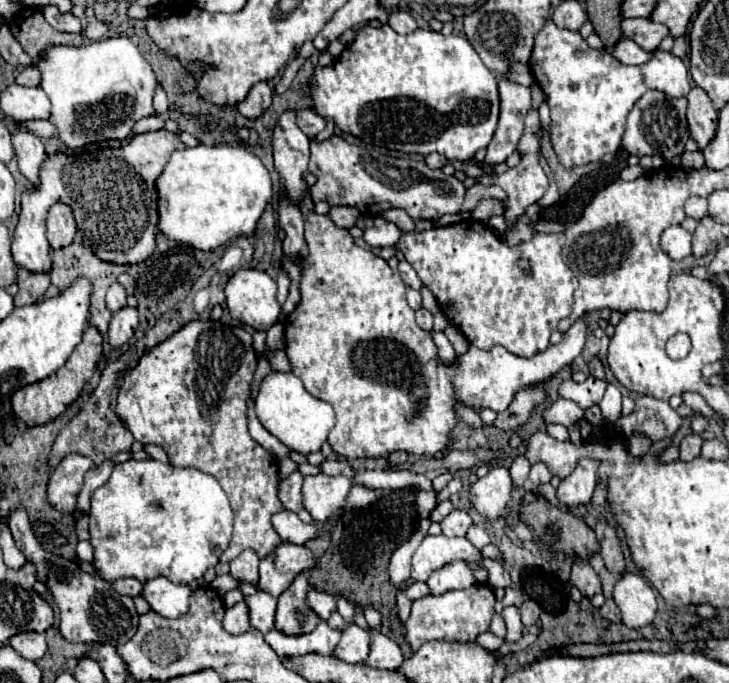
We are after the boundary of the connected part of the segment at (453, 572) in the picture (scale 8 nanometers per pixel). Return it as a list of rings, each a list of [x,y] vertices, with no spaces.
[[[465,562],[449,564],[433,572],[427,580],[431,594],[445,594],[447,590],[455,590],[455,588],[469,588],[473,586],[473,582],[475,582],[473,570],[469,570],[469,564]]]

